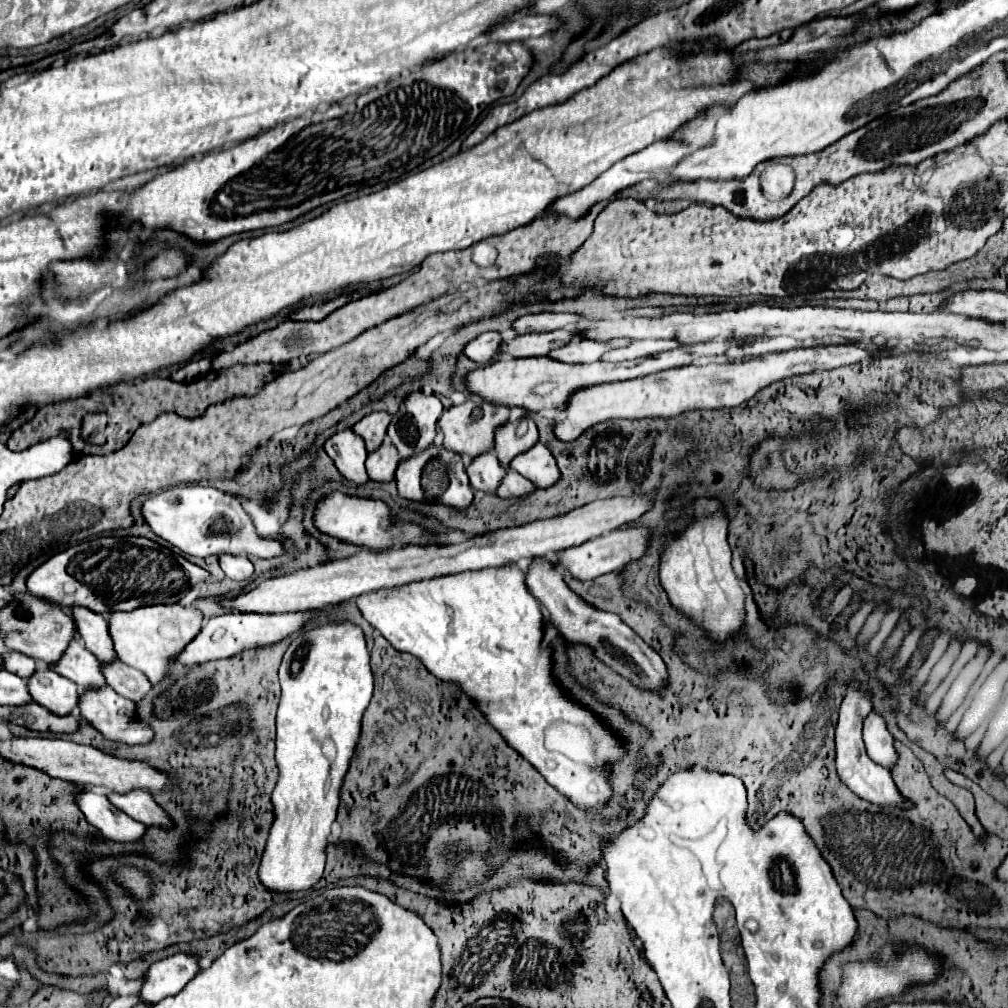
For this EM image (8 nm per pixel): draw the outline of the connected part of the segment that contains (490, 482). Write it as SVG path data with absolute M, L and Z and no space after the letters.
M487 452L487 456L481 456L467 466L467 474L469 474L473 490L481 490L481 492L495 496L497 488L507 472L505 472L505 468L501 468L497 454Z

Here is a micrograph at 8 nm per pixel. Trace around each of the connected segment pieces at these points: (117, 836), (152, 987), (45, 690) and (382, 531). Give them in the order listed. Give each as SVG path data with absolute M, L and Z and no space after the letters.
M83 790L79 796L79 808L85 814L87 822L101 830L101 834L107 840L115 842L139 842L147 828L145 824L133 820L131 816L125 816L119 808L115 808L109 798L101 792Z
M177 952L167 956L147 970L147 982L143 984L139 998L141 1002L155 1004L165 996L181 992L193 976L199 972L199 956L189 952Z
M39 664L35 676L29 678L27 684L33 700L49 708L53 714L65 716L79 706L81 694L77 690L77 684L51 670L47 664Z
M335 492L327 496L323 502L319 502L315 510L315 524L321 532L335 536L345 542L361 544L369 550L381 550L389 546L403 546L403 544L413 544L421 542L423 532L415 524L407 522L395 522L387 504L379 500L365 500L365 498L351 498L341 492Z

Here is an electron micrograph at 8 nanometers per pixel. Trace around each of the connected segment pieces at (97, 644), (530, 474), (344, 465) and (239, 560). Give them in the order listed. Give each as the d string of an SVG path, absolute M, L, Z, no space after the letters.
M73 606L71 616L77 620L79 638L85 642L87 650L93 652L103 664L111 664L117 658L117 652L113 648L107 622L99 614L81 606Z
M537 442L529 452L523 452L521 456L517 456L513 460L513 470L543 490L555 486L561 478L555 456L541 442Z
M343 430L333 434L325 442L325 452L333 458L337 470L345 480L357 486L363 486L369 482L369 476L365 470L365 460L367 460L365 442L353 430Z
M221 556L219 566L231 580L247 580L253 574L253 564L245 556Z

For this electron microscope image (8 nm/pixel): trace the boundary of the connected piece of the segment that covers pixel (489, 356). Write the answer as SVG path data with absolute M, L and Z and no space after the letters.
M485 332L481 336L477 336L475 340L471 340L465 346L465 354L475 360L475 362L491 362L495 358L495 354L499 354L499 348L503 346L503 336L501 332Z

